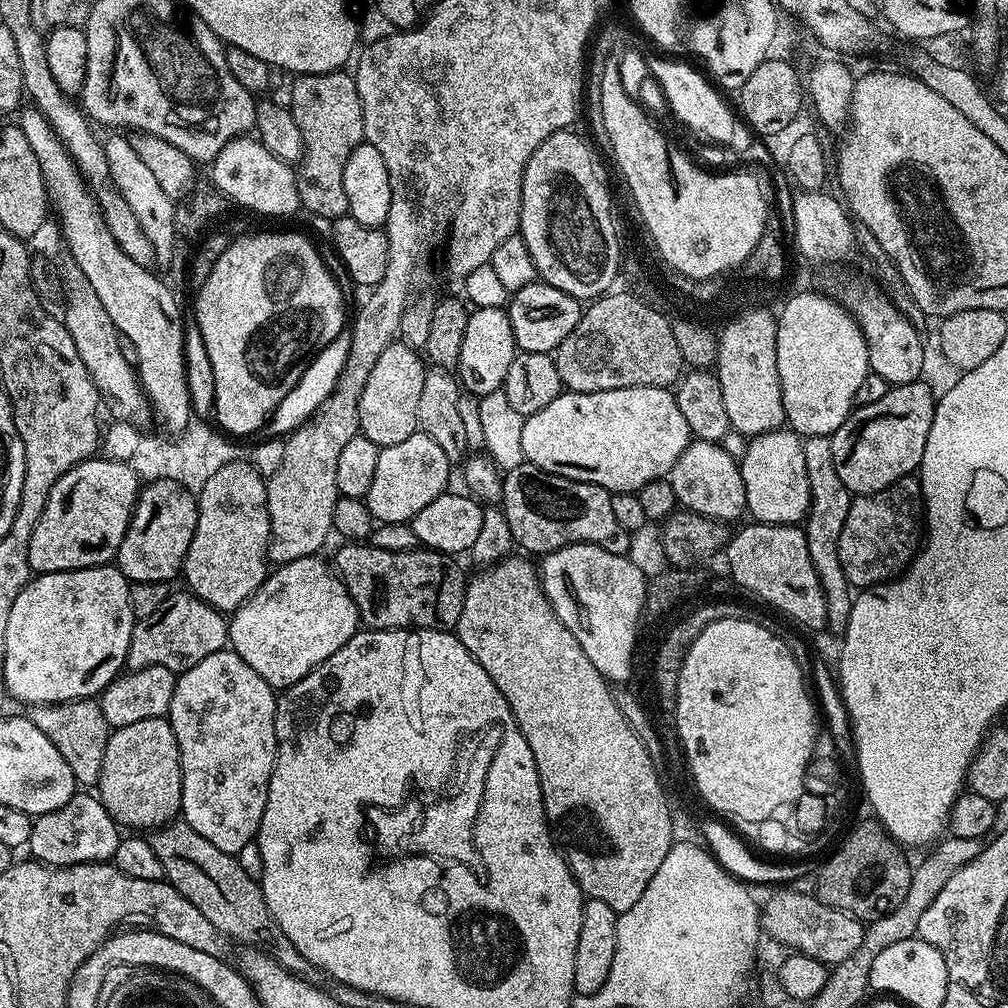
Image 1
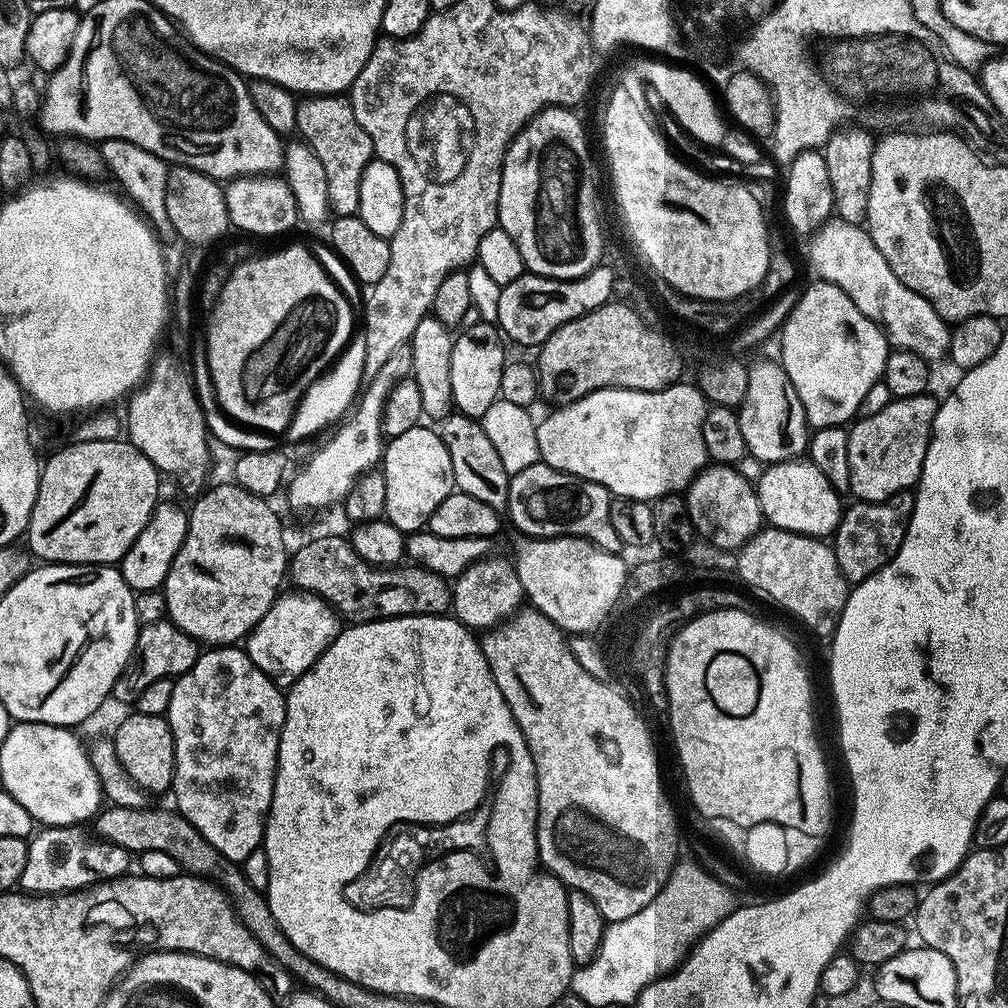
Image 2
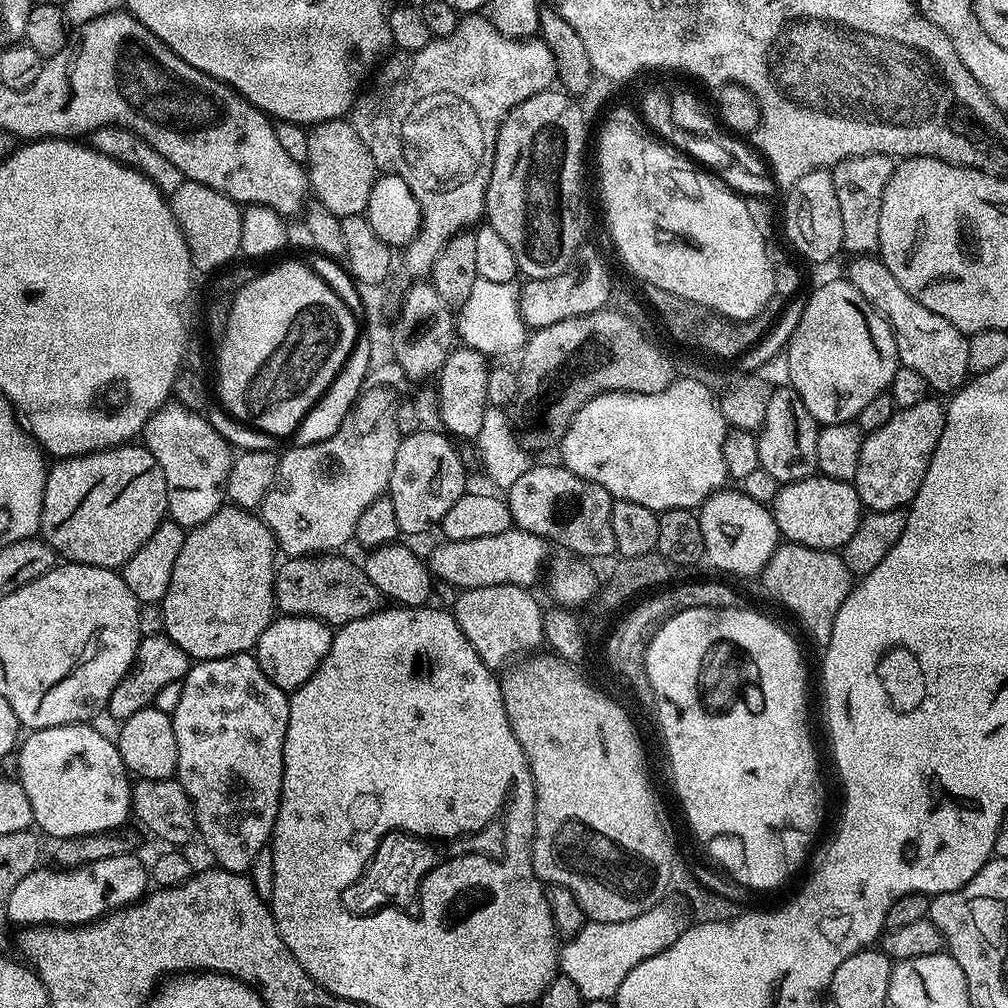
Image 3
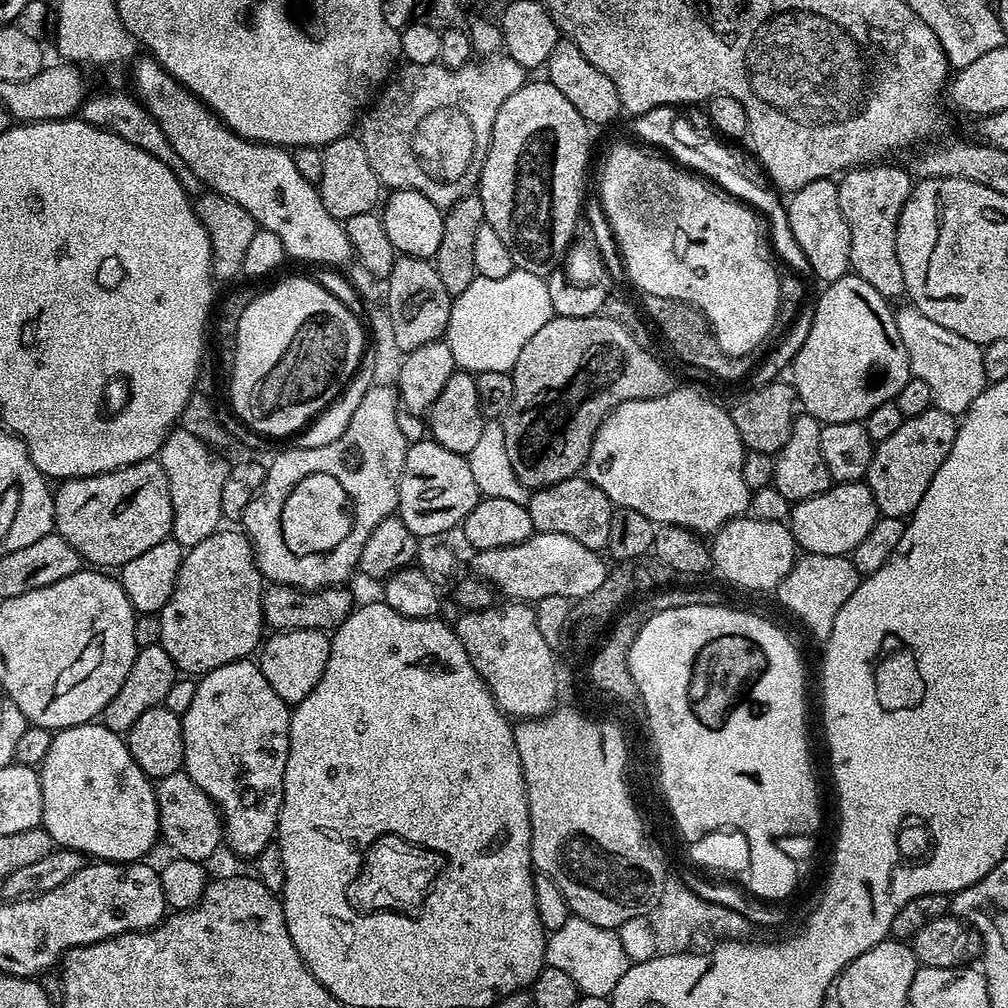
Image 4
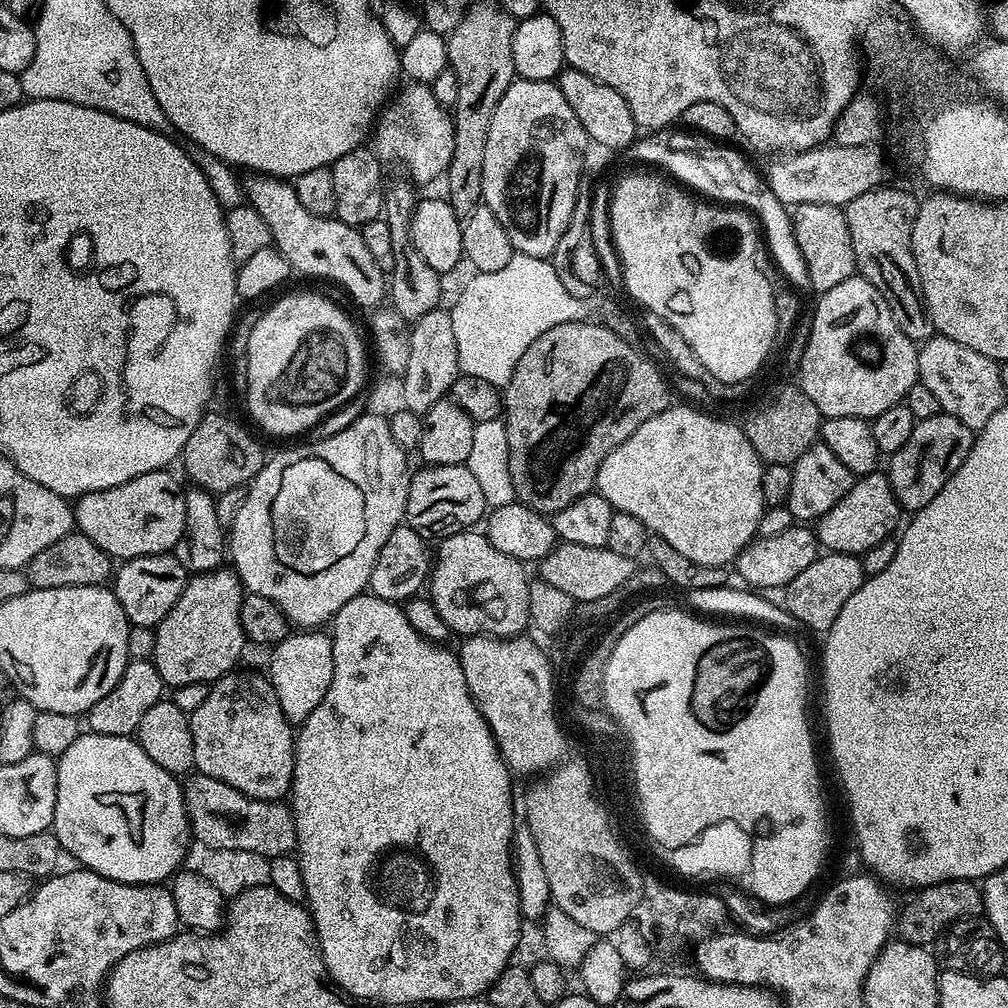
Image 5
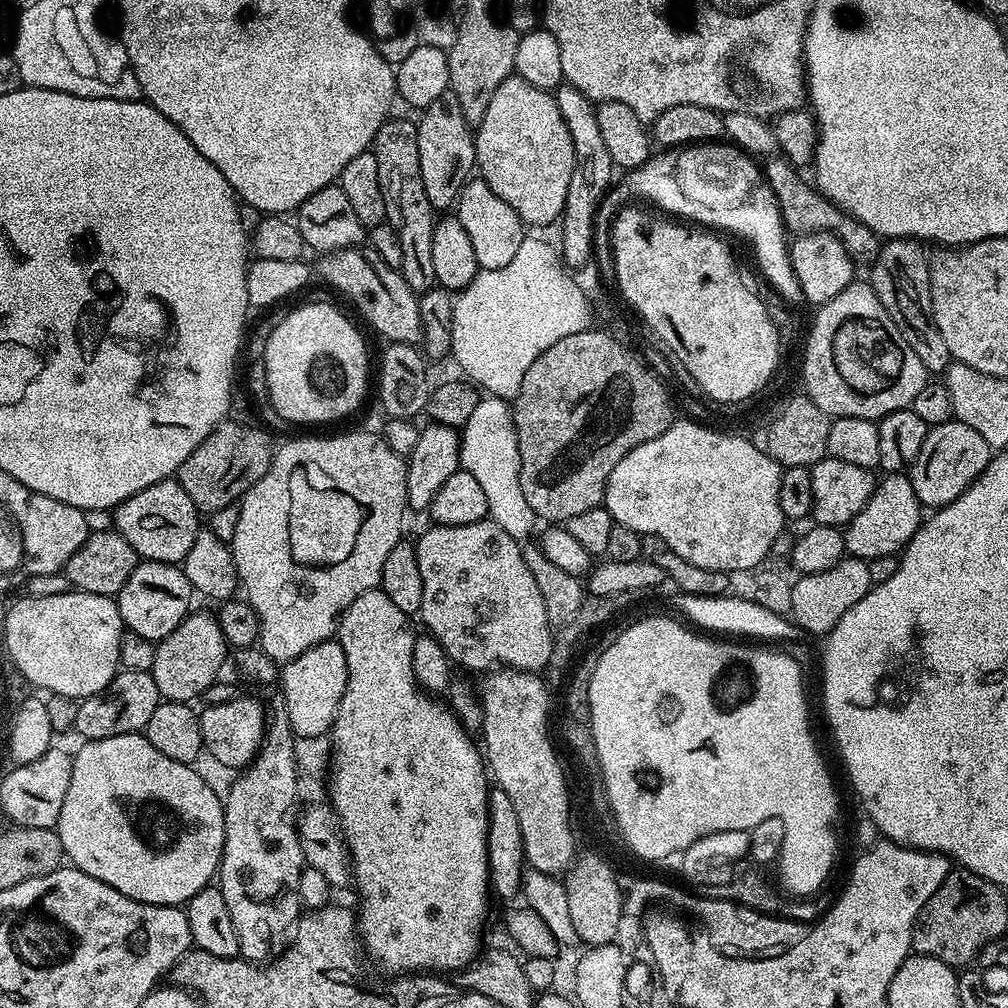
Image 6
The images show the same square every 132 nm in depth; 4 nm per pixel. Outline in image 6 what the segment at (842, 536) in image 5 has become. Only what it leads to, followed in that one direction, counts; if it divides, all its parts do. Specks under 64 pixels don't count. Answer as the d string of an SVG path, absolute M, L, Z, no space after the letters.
M904 472L887 473L877 483L874 494L870 494L870 502L866 502L866 506L862 506L862 510L854 514L854 518L843 529L845 553L867 561L897 555L920 528L920 512L922 506L918 502L918 494L914 494L910 478Z

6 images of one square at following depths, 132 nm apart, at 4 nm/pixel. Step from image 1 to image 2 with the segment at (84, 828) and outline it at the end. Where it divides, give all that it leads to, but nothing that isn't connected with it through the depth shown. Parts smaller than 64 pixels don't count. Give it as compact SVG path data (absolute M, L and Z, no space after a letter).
M44 826L28 840L26 870L22 870L19 883L25 893L73 892L97 883L98 878L115 878L129 871L128 849L95 835L87 836L82 829L80 826Z

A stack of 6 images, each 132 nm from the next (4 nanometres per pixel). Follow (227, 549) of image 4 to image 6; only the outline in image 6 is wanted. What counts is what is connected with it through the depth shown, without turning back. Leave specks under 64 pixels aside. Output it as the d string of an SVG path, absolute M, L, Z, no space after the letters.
M189 611L186 619L165 640L156 644L151 673L164 700L199 701L221 675L224 659L229 659L230 649L215 615L211 611L196 611Z

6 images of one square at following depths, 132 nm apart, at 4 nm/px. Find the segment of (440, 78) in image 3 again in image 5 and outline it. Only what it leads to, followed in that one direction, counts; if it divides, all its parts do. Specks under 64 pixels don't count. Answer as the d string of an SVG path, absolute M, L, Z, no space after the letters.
M412 82L407 86L401 87L381 111L374 125L374 151L381 161L401 164L417 185L428 184L447 173L454 154L456 125L453 113L434 98L429 85Z

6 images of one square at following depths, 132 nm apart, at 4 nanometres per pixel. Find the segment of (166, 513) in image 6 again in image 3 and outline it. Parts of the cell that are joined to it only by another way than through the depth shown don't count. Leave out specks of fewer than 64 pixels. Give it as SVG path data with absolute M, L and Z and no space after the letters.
M136 442L122 444L119 448L104 448L101 452L87 452L84 456L60 458L53 464L56 465L53 468L51 465L44 477L44 497L42 498L39 535L55 550L57 557L63 558L65 561L73 564L89 564L99 568L111 568L113 570L123 569L124 565L128 563L128 559L134 554L138 554L138 550L144 545L146 538L150 538L150 534L154 534L154 530L158 530L160 523L166 519L169 487L166 478L162 474L162 466L158 466L154 454L150 454L147 448Z

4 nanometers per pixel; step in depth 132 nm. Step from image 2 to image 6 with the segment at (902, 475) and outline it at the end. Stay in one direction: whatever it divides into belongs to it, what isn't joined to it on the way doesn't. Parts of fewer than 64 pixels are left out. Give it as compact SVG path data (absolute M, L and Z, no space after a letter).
M953 418L929 427L926 442L922 442L922 450L918 450L918 458L914 458L906 475L914 486L914 494L918 494L921 506L928 510L945 508L977 480L993 455L994 449L982 434L978 434L978 430L970 430L970 426Z

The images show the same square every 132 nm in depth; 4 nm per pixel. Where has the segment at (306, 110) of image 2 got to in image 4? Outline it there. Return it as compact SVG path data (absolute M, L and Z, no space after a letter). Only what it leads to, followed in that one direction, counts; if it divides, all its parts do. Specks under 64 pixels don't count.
M355 135L339 136L334 142L323 145L322 178L318 191L322 206L326 206L334 219L341 222L354 218L357 214L373 211L381 203L380 179L378 174L374 174L374 166L370 166L370 158L366 158L366 150Z

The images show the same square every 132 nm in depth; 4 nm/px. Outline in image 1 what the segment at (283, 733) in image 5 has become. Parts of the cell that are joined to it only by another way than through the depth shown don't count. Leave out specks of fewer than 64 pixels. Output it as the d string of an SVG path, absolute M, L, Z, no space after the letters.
M225 650L202 658L198 666L179 673L174 686L174 698L166 719L172 724L174 738L178 738L180 769L182 770L183 823L188 824L206 842L214 842L218 850L238 854L242 846L253 843L260 830L262 814L266 810L270 778L276 765L276 702L273 688L236 652Z

